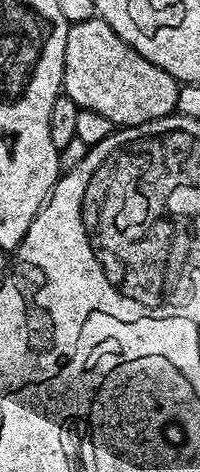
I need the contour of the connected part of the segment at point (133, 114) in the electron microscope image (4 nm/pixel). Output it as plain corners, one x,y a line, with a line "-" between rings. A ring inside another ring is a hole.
92,18
68,27
63,92
73,98
79,109
101,114
113,126
132,128
172,115
180,87
179,81
165,74
161,66
148,64
128,44
118,40
105,21

